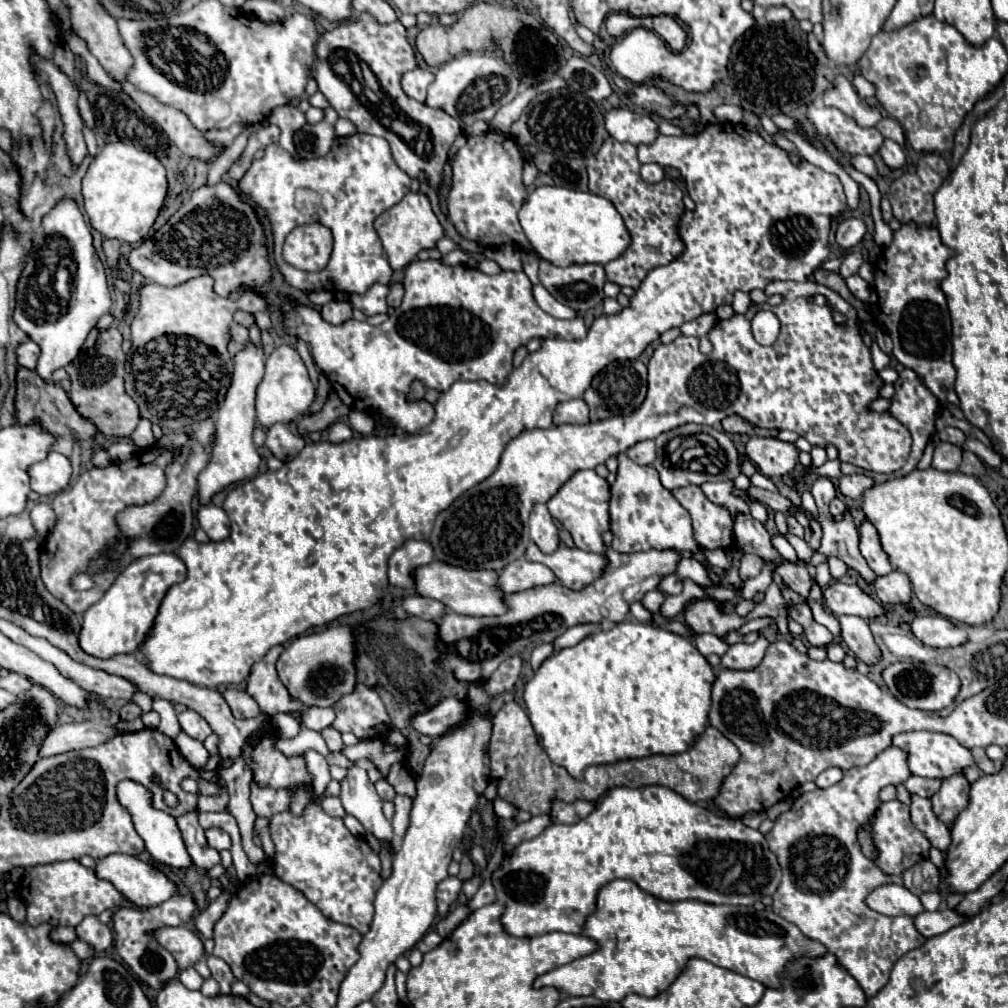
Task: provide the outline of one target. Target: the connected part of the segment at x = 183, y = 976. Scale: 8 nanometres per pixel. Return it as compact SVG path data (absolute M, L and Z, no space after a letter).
M190 966L190 968L184 968L182 972L180 972L180 976L178 976L180 980L182 980L182 984L186 986L186 988L190 988L190 990L200 990L200 986L202 986L202 976Z

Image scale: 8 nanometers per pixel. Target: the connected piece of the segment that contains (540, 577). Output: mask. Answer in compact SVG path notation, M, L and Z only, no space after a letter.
M524 558L514 560L508 564L500 576L498 576L498 590L508 594L508 592L522 592L532 586L542 586L542 584L552 584L556 576L552 576L552 570L546 568L544 564L532 564L526 562Z

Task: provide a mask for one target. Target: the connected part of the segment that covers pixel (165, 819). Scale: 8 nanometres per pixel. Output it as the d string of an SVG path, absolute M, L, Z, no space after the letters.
M122 780L116 786L116 796L118 796L120 804L132 816L134 828L136 828L138 836L144 840L144 846L152 854L154 860L158 860L158 862L162 862L166 866L172 866L172 868L188 868L192 864L192 860L190 860L190 856L186 852L186 846L182 842L180 830L176 826L176 820L170 814L166 814L164 810L154 808L152 792L146 786L142 786L142 784L134 782L134 780Z

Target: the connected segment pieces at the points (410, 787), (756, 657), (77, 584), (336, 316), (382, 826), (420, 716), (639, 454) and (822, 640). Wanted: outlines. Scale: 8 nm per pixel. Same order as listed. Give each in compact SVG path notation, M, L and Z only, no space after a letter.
M402 762L390 766L390 770L386 774L386 780L392 784L396 794L408 794L408 796L414 798L414 794L416 794L414 776L412 776L412 772Z
M762 636L754 644L742 644L742 642L734 644L722 656L720 668L728 668L728 670L754 670L762 662L766 648L768 648L768 640L762 638Z
M76 574L70 580L70 584L72 584L74 590L90 590L90 588L94 588L94 580L88 574Z
M332 300L328 304L324 304L320 308L322 318L330 324L344 324L346 320L352 318L352 306L350 302L340 302L340 300Z
M350 766L346 778L340 782L340 800L346 814L352 814L362 822L362 826L372 832L382 842L392 842L394 832L390 822L382 814L382 800L368 780L362 766Z
M444 698L444 700L440 700L436 706L424 710L424 712L414 714L414 716L410 718L410 726L412 726L416 732L428 734L428 736L432 736L432 738L438 738L438 736L442 736L448 728L454 728L458 722L464 720L466 708L468 708L468 704L462 704L462 702L456 700L456 698Z
M642 440L628 448L628 458L634 460L636 464L652 464L656 458L656 444L652 440Z
M796 620L796 622L804 626L806 638L808 638L808 642L810 642L812 646L826 646L826 644L832 642L832 634L830 634L824 626L816 624L814 620Z

